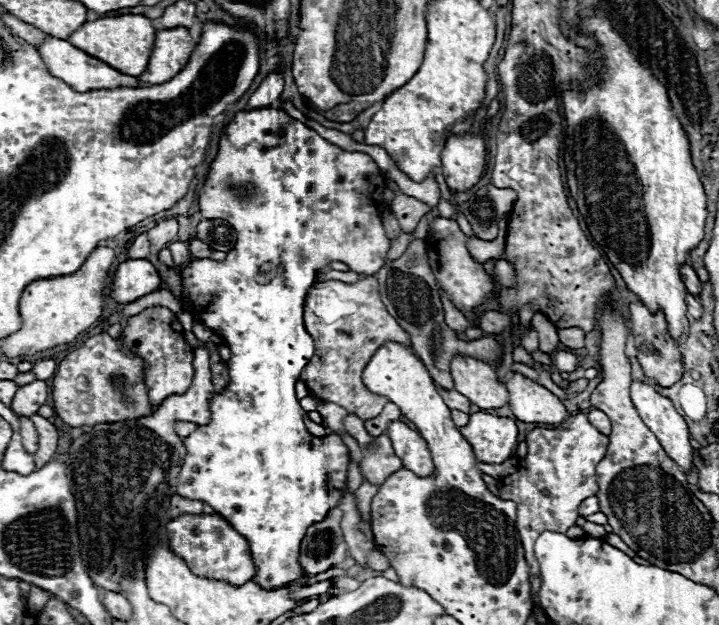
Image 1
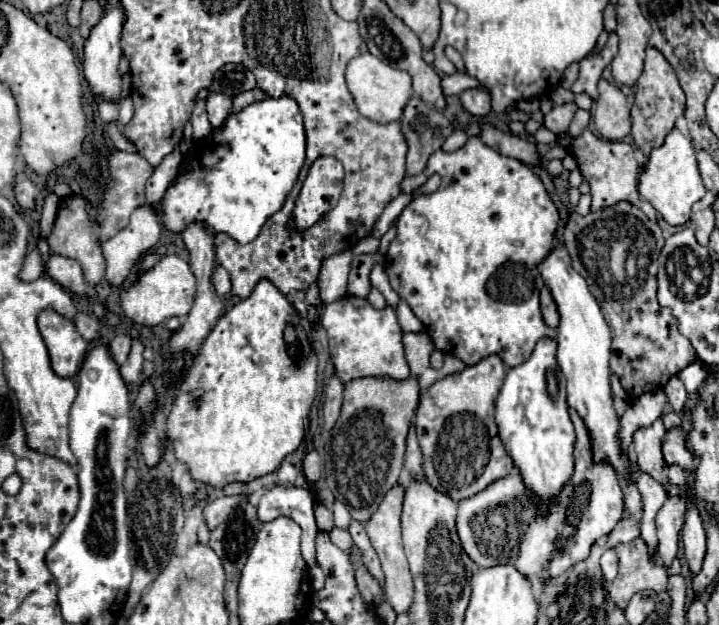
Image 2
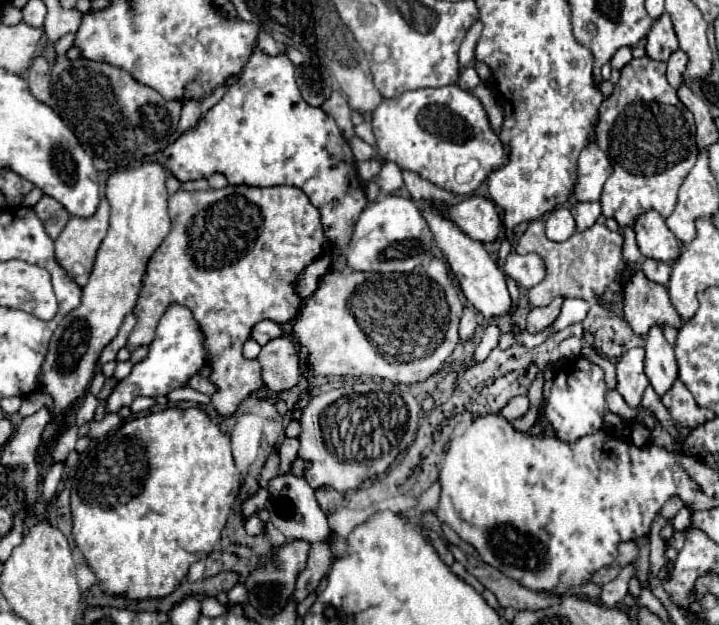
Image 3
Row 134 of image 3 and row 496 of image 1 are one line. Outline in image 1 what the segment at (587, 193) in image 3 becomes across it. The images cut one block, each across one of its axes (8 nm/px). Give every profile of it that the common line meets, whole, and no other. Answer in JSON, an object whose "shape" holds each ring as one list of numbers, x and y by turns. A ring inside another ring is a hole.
{"shape":[[590,496,588,500,584,500,582,504,580,504,580,516,590,516,590,514,594,514,594,512,598,512,600,510,600,506,598,506,598,498,596,496]]}

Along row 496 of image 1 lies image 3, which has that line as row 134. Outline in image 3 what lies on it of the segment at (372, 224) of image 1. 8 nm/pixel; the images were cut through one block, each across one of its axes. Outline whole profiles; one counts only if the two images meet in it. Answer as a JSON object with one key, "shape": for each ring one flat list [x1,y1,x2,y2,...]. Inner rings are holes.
{"shape":[[254,48,238,80,226,90,224,98,198,122,196,128,182,134,174,144,164,150,164,166,180,182,208,178,214,172,220,172,228,178,230,184,246,186,296,186,304,190,310,202,320,210,322,224,326,232,326,244,336,244,344,248,352,236,352,224,364,210,366,196,362,182,356,172,356,160,350,152,346,138,340,134,332,116,324,114,322,108,308,106,298,90,294,78,294,64,282,52,276,56,264,54,260,48]]}

